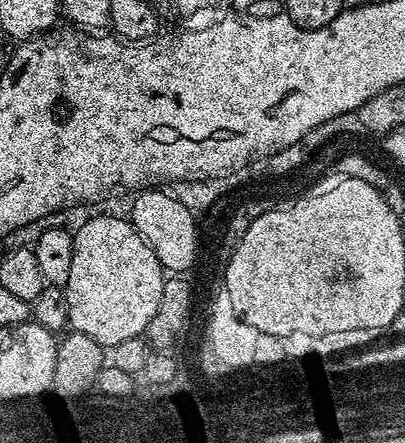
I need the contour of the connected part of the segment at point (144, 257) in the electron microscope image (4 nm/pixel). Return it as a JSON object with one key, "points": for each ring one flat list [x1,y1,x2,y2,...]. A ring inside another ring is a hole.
{"points":[[90,218,81,224,80,231,75,231,72,256,66,262,67,325,107,348,122,344,122,340,139,338,147,331,162,300,166,271,128,218]]}

